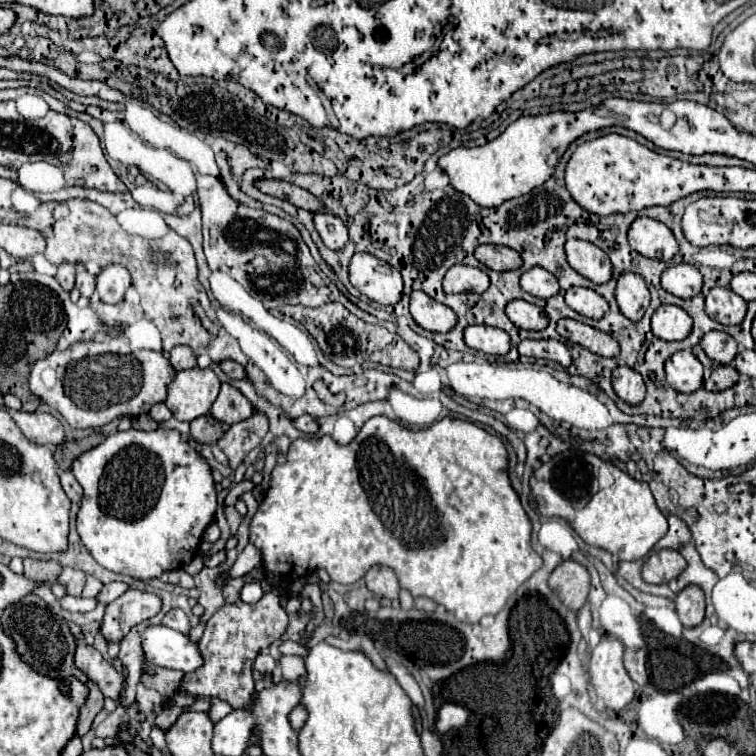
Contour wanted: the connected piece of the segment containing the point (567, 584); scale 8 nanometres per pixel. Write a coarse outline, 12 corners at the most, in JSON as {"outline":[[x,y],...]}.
{"outline":[[573,559],[551,573],[549,587],[573,611],[587,601],[589,571]]}

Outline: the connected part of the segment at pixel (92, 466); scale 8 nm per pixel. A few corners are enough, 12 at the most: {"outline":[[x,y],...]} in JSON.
{"outline":[[177,429],[77,457],[77,533],[99,565],[187,565],[217,511]]}

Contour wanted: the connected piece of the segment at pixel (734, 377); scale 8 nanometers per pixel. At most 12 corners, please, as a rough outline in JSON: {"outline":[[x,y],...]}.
{"outline":[[719,365],[711,379],[717,389],[733,387],[739,381],[733,365]]}

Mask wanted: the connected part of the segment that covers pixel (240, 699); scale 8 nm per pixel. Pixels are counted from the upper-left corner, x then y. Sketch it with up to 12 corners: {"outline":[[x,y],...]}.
{"outline":[[281,589],[223,605],[177,695],[247,707],[253,661],[285,633]]}

